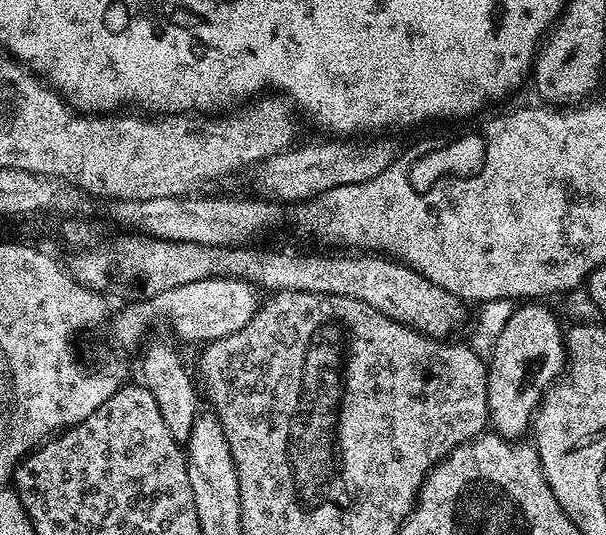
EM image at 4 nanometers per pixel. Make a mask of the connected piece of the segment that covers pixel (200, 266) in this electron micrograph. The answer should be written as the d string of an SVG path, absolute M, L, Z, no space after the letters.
M123 232L120 238L112 242L100 241L94 246L79 248L71 259L66 259L67 271L82 286L90 290L106 292L108 295L120 294L123 300L150 300L161 292L181 288L181 284L193 284L197 280L210 278L239 278L256 287L264 286L267 292L288 290L289 292L309 292L310 294L332 294L333 296L349 296L377 308L387 318L397 320L403 326L413 329L428 338L446 339L467 318L468 307L464 299L453 296L453 292L445 292L428 278L422 278L413 267L405 266L398 260L387 256L376 256L367 252L363 258L325 258L321 254L290 254L287 250L250 250L250 245L242 246L206 246L196 242L169 242L166 238L150 238L137 232Z

